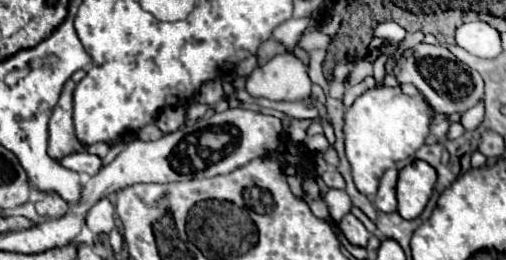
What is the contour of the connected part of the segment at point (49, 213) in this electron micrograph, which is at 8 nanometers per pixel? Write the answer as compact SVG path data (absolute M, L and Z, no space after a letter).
M46 193L46 199L36 203L40 217L62 217L68 211L68 203L58 193Z

